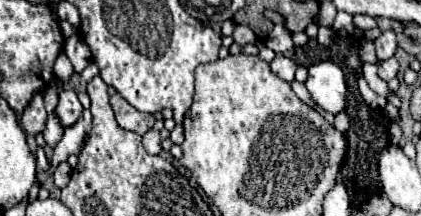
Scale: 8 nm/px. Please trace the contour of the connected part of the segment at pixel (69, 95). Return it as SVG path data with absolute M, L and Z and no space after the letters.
M62 89L62 95L58 95L58 119L62 123L62 127L70 127L74 125L80 115L82 115L82 103L76 97L76 91L72 89Z

